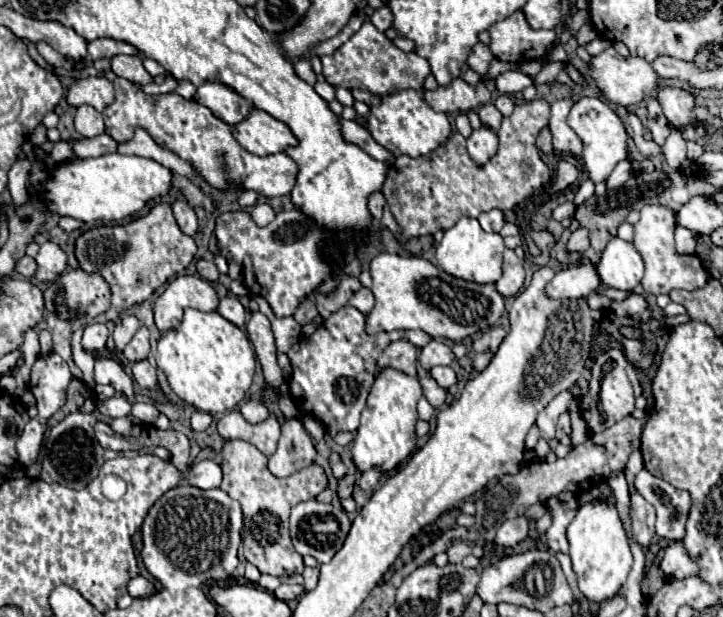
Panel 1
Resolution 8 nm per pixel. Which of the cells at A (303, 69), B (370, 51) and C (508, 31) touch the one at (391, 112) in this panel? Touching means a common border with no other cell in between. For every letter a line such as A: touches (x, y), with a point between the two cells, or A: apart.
A: apart
B: touches (399, 89)
C: apart

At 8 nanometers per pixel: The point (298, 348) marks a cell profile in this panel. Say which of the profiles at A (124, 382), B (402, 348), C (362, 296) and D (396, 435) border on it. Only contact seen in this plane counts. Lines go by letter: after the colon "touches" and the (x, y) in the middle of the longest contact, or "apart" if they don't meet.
A: apart
B: touches (394, 340)
C: touches (356, 309)
D: touches (366, 400)

